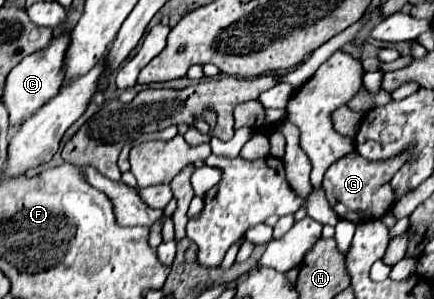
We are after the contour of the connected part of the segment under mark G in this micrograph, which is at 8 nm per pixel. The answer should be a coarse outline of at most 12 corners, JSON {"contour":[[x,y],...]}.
{"contour":[[356,151],[332,163],[322,189],[340,219],[390,209],[390,159]]}

